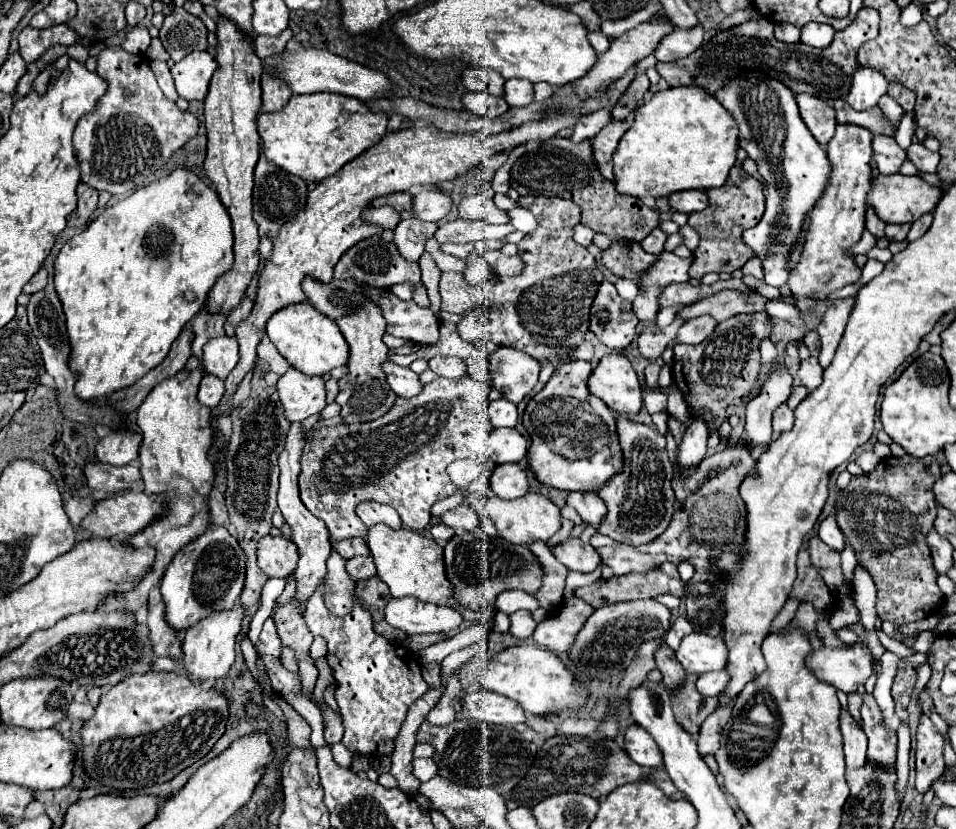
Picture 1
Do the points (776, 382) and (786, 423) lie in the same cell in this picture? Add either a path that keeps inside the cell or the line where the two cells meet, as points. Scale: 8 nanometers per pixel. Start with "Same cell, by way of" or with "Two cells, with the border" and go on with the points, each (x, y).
Two cells, with the border (772, 432), (773, 413), (775, 412), (775, 409), (777, 409), (777, 407), (780, 407), (783, 403), (786, 403)

